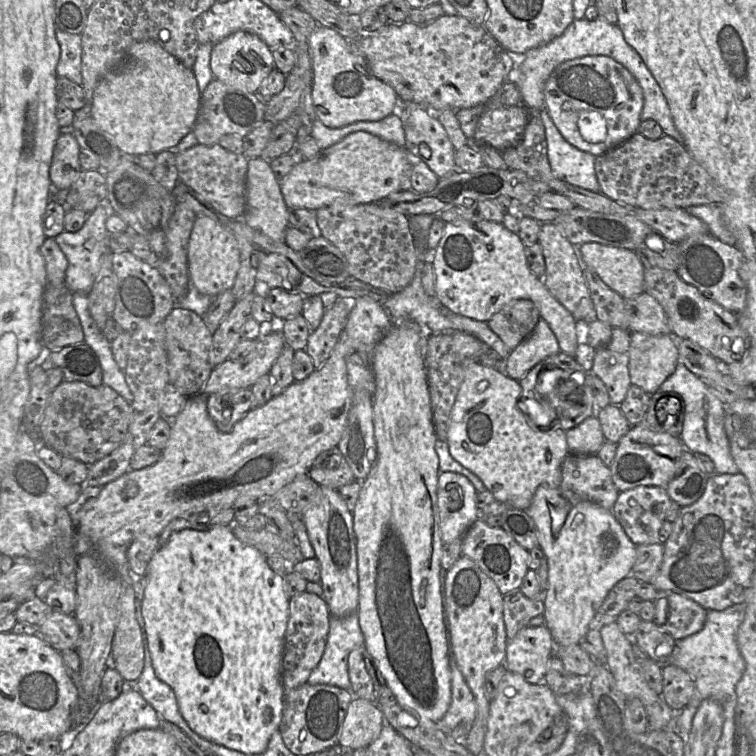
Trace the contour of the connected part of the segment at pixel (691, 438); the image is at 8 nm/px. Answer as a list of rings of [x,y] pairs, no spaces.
[[[678,363],[675,372],[660,386],[661,392],[675,392],[683,402],[683,428],[681,441],[684,447],[696,454],[711,458],[717,474],[736,474],[739,472],[730,451],[729,440],[724,429],[726,405],[716,394],[683,364]]]

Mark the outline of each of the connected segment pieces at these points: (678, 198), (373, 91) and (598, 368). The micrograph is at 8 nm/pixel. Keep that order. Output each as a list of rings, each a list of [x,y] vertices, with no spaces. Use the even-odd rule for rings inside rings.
[[[637,131],[620,145],[596,157],[595,174],[602,194],[634,208],[686,209],[698,205],[724,204],[727,200],[724,188],[692,158],[682,141],[666,134],[659,139],[648,139]]]
[[[318,25],[307,41],[312,63],[312,99],[317,118],[329,128],[358,121],[379,121],[393,113],[396,91],[378,79],[365,58],[331,28]]]
[[[612,328],[610,342],[595,349],[591,373],[605,385],[610,403],[619,406],[632,385],[629,376],[630,331]]]

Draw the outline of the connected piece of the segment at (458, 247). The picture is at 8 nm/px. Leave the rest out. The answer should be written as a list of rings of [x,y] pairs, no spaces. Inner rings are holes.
[[[456,220],[445,223],[443,235],[430,257],[435,272],[435,296],[452,312],[478,321],[488,321],[495,313],[515,299],[531,300],[555,334],[560,351],[574,357],[582,335],[576,329],[576,320],[548,291],[543,281],[528,267],[525,245],[519,236],[508,230],[503,223],[480,220]]]

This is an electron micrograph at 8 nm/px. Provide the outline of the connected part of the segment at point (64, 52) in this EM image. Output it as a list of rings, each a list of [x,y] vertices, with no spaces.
[[[55,26],[55,37],[60,46],[60,58],[56,66],[57,76],[67,78],[81,85],[81,34],[66,33]]]

